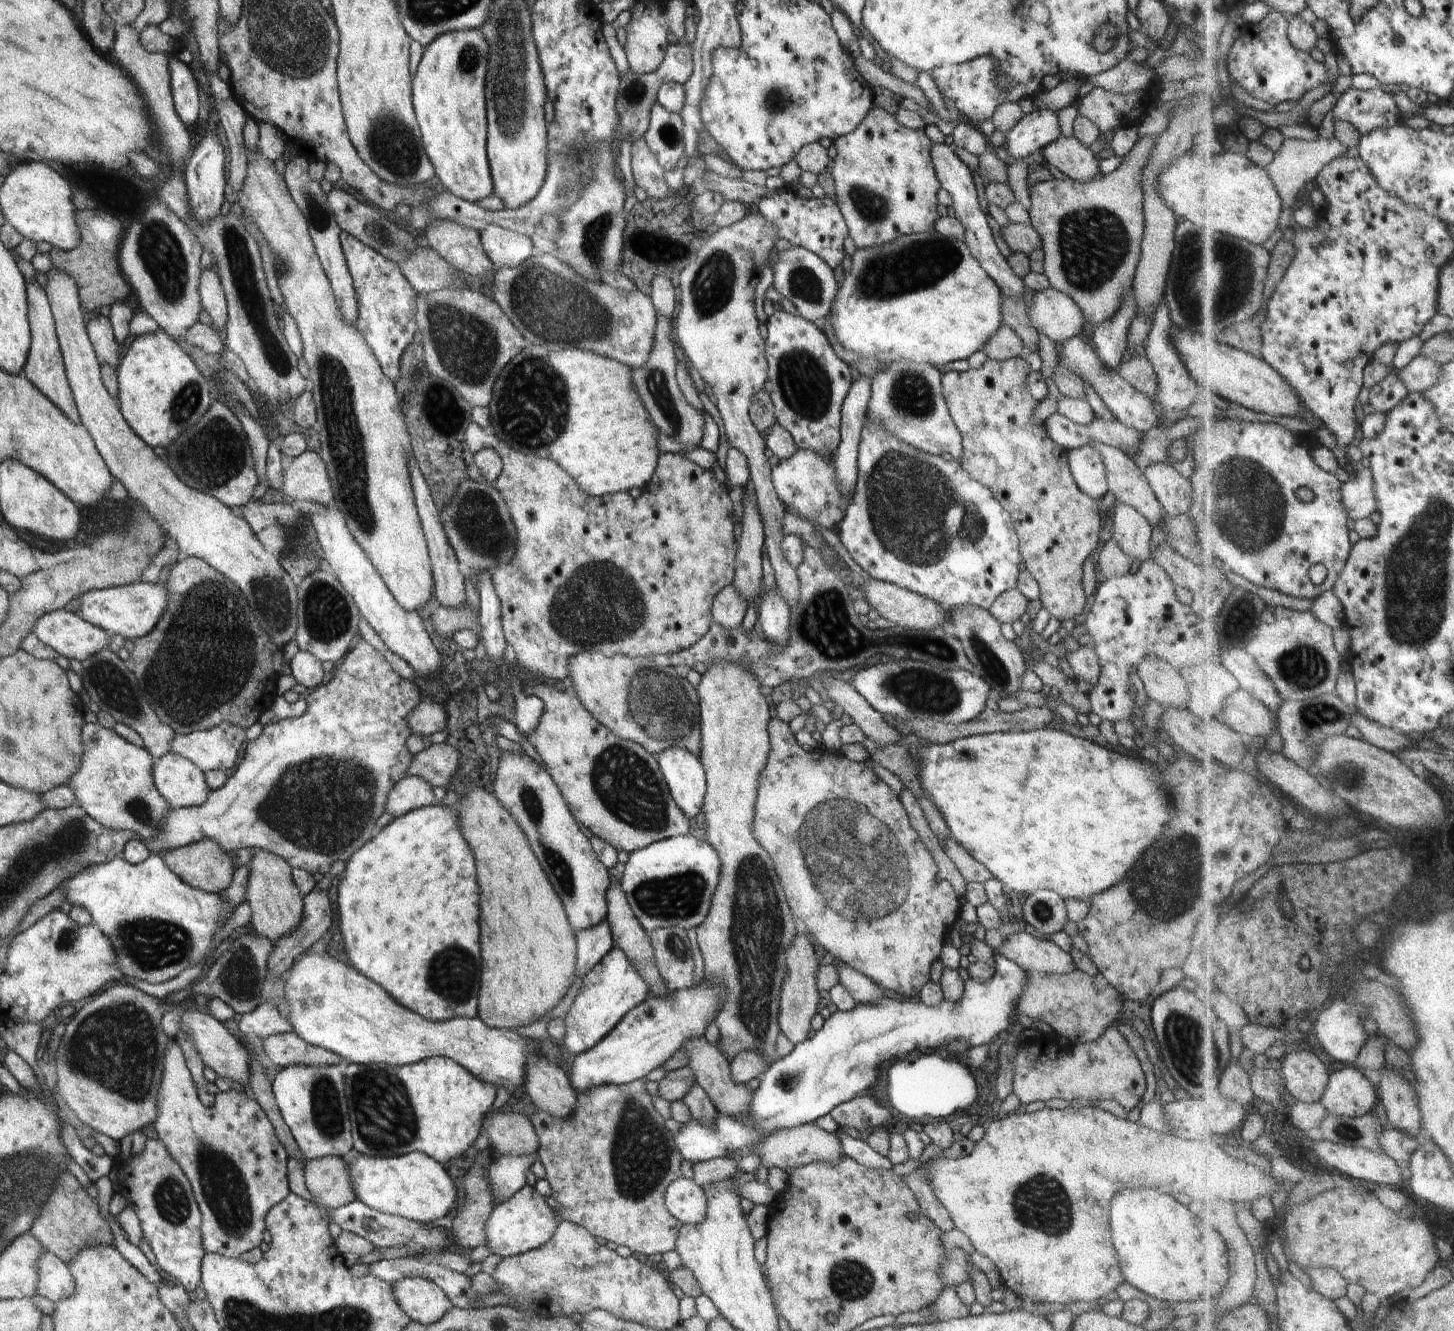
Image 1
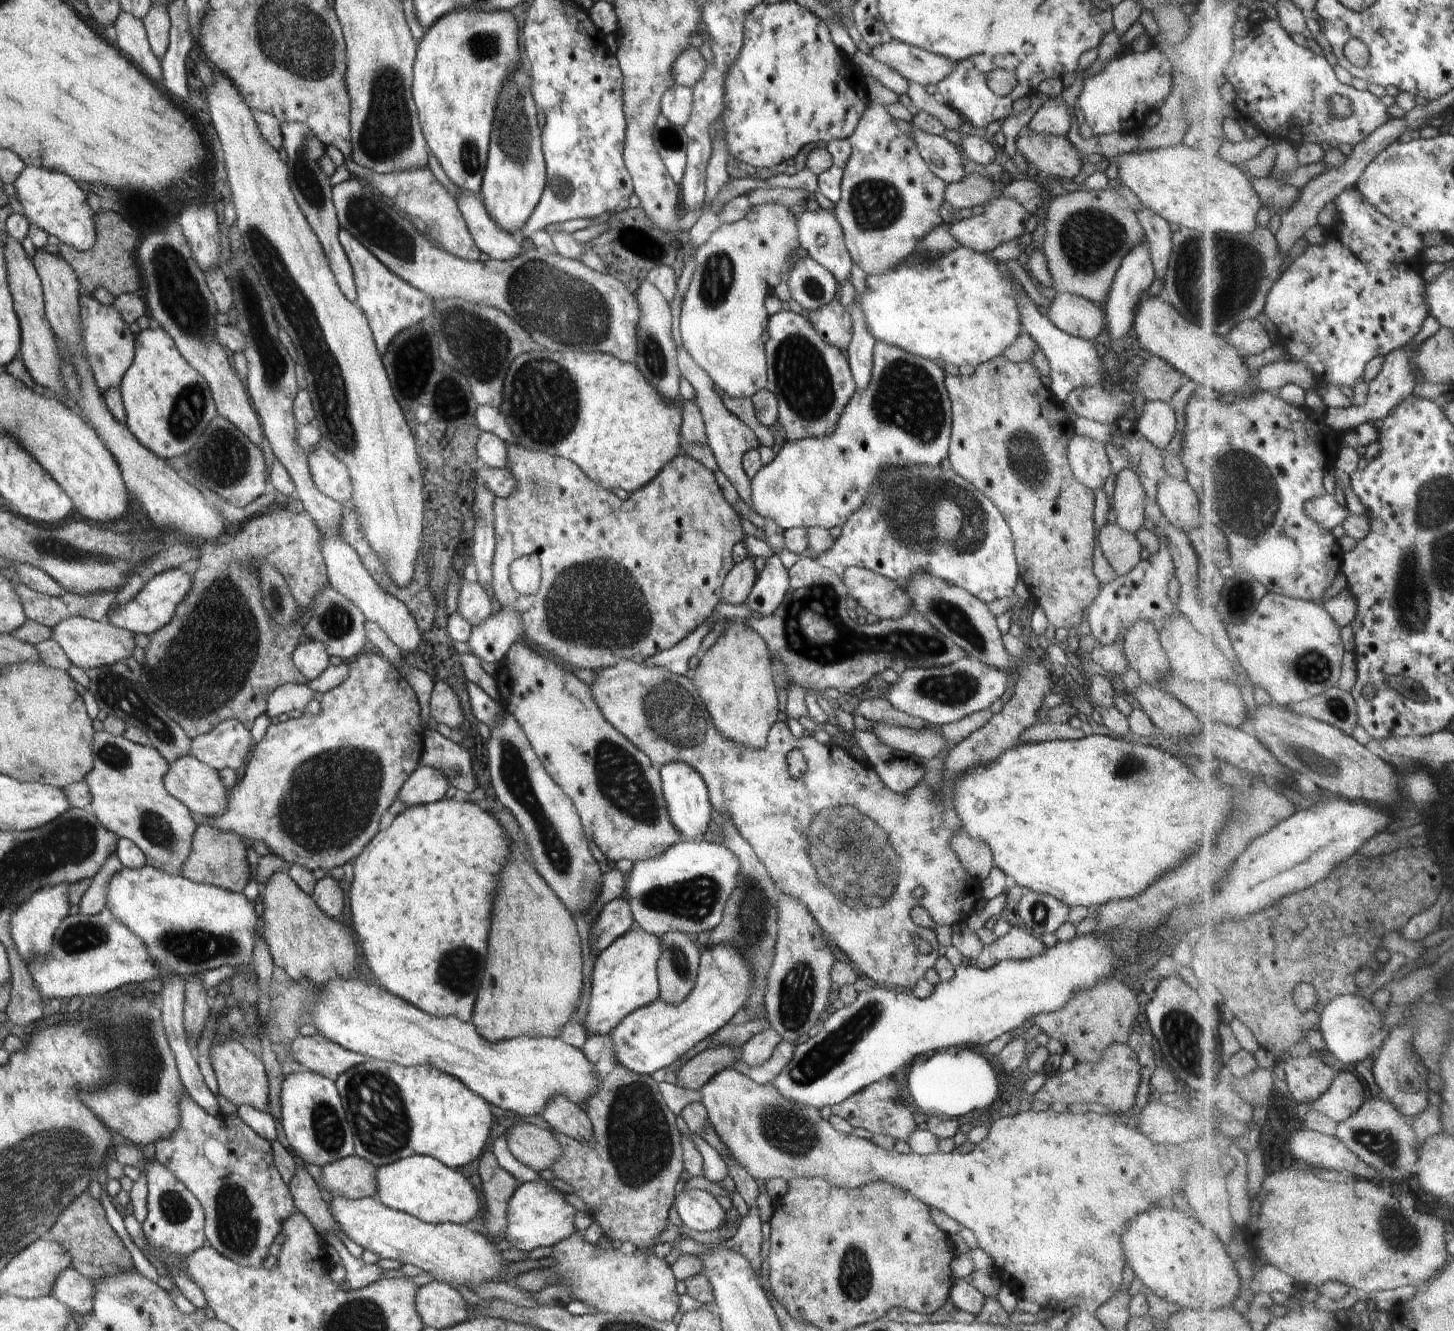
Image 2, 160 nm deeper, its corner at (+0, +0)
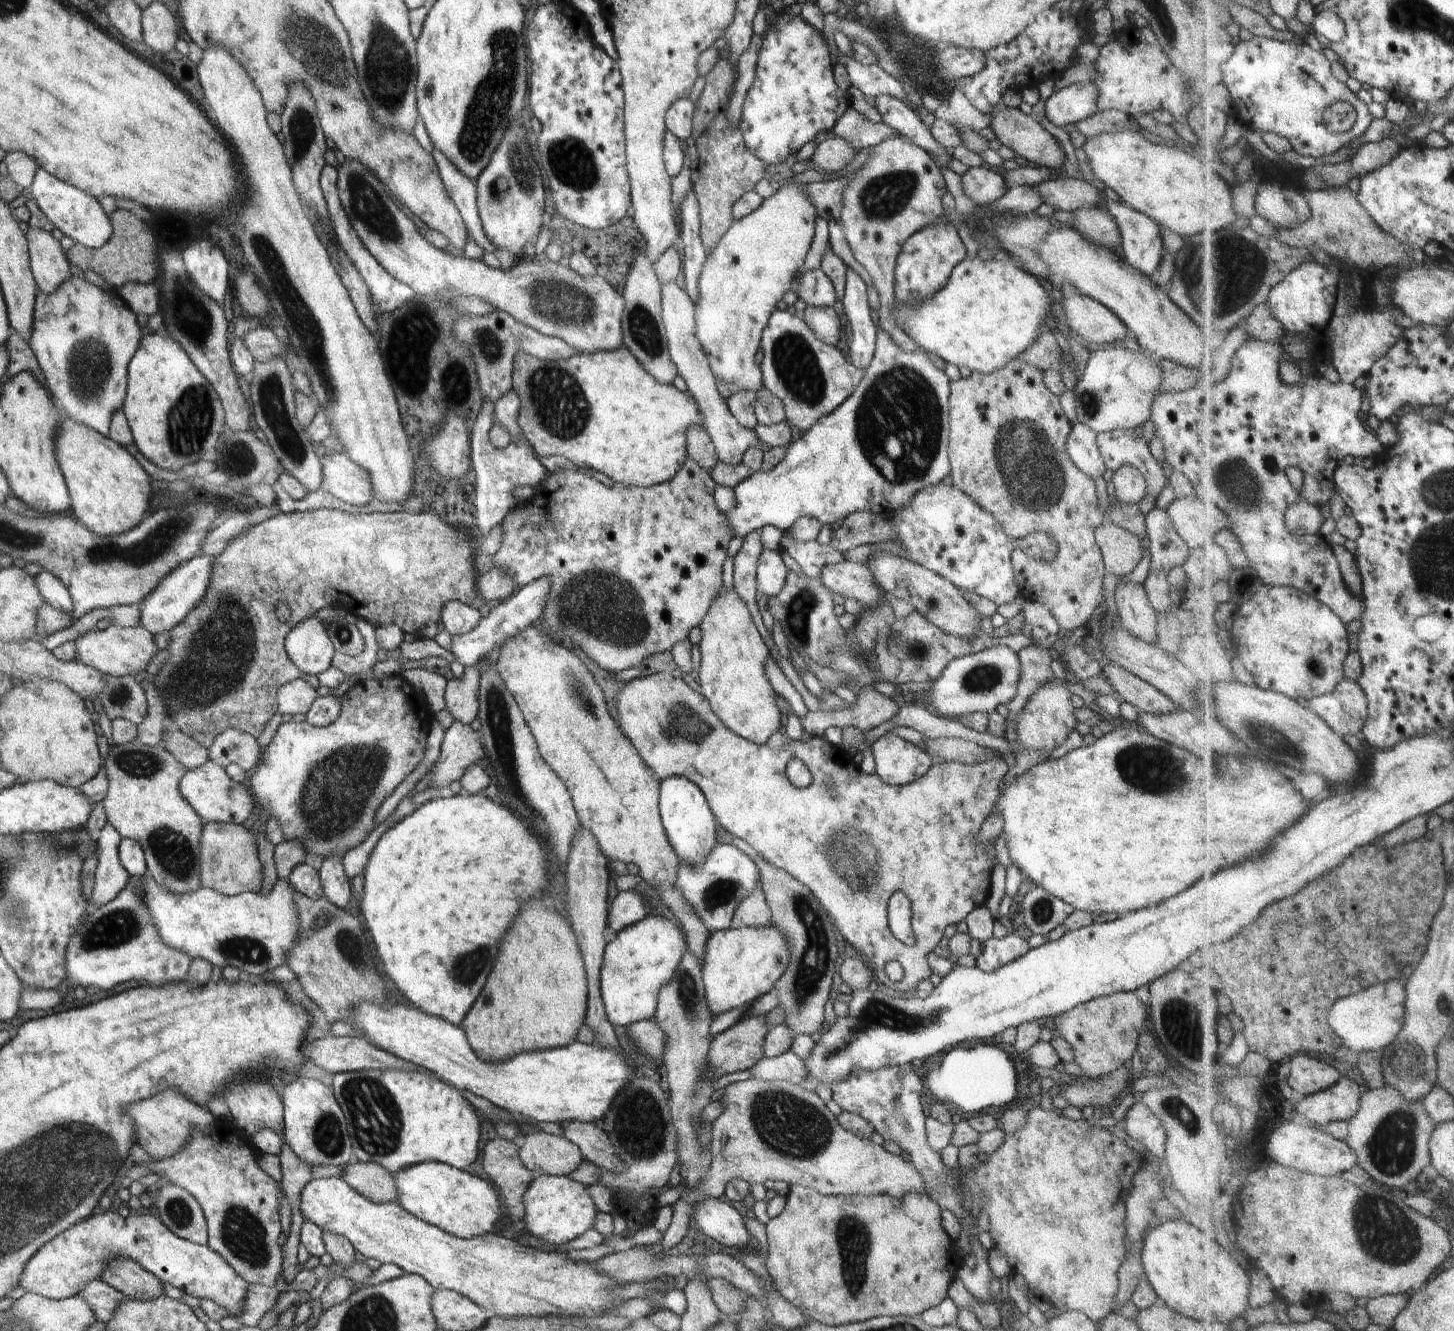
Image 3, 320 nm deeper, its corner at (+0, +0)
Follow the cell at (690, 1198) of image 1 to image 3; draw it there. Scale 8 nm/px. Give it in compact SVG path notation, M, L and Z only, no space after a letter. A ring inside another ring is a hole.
M708 1197L703 1203L698 1203L692 1218L706 1236L722 1246L735 1248L737 1252L748 1250L747 1246L755 1241L746 1229L744 1215L717 1197Z

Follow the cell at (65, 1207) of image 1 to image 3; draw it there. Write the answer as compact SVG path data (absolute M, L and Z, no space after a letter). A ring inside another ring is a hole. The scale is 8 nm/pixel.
M113 1259L105 1267L100 1280L119 1290L128 1299L148 1301L166 1296L158 1278L130 1259Z

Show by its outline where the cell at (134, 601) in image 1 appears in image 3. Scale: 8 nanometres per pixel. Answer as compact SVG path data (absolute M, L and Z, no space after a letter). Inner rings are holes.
M198 554L189 561L178 565L168 576L158 583L158 586L140 604L140 618L138 626L144 627L152 635L170 631L187 617L187 614L202 602L207 593L212 578L215 557Z

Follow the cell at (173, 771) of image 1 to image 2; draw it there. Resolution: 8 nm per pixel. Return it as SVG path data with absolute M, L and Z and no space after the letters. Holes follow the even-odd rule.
M186 755L169 764L169 770L163 778L166 790L179 800L193 817L219 817L228 808L228 789L221 783L215 768L200 762L196 757Z

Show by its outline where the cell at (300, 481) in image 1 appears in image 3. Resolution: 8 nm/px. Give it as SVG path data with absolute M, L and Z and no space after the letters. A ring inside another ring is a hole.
M328 452L320 460L323 468L323 488L333 497L361 509L375 499L368 472L345 452Z

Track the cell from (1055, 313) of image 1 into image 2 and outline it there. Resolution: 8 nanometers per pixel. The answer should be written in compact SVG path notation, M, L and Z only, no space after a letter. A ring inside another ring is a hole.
M1058 293L1048 306L1048 320L1066 334L1094 341L1106 328L1100 306L1070 293Z

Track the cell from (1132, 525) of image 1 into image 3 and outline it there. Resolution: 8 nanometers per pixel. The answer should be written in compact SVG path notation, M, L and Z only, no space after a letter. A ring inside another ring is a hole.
M1124 465L1114 471L1113 480L1115 486L1114 495L1122 504L1139 504L1148 490L1148 484L1142 473L1132 465Z

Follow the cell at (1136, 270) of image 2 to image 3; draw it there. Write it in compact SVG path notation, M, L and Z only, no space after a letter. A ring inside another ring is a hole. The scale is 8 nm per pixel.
M1104 199L1106 208L1120 231L1119 254L1128 264L1150 276L1164 255L1161 225L1122 202Z

